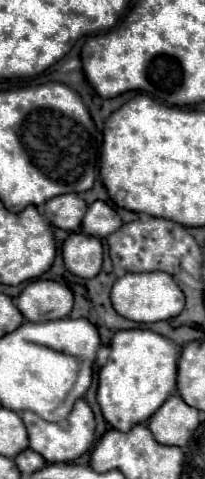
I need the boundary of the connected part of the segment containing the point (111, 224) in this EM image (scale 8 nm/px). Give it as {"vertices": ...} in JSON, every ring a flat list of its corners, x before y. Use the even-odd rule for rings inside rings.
{"vertices":[[94,201,86,215,84,215,84,221,82,221,82,231,86,235,92,235,92,237,108,237,110,233,114,233,116,229,120,229,122,221,118,217,118,213,106,205,104,201]]}

